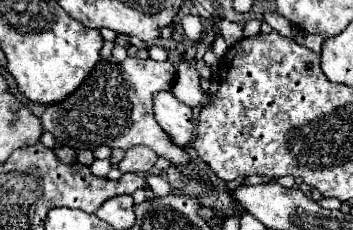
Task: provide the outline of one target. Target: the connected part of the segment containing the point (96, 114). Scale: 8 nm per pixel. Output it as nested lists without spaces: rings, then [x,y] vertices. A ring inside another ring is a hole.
[[[128,56],[124,62],[106,60],[104,66],[104,60],[98,60],[86,82],[72,96],[46,108],[42,126],[72,148],[78,148],[78,144],[88,150],[96,150],[98,146],[122,150],[148,146],[158,156],[170,160],[170,164],[186,166],[188,152],[176,148],[176,144],[170,142],[170,136],[156,124],[152,112],[152,96],[160,90],[170,90],[174,82],[176,68],[170,62],[154,62],[150,58],[140,60]]]

